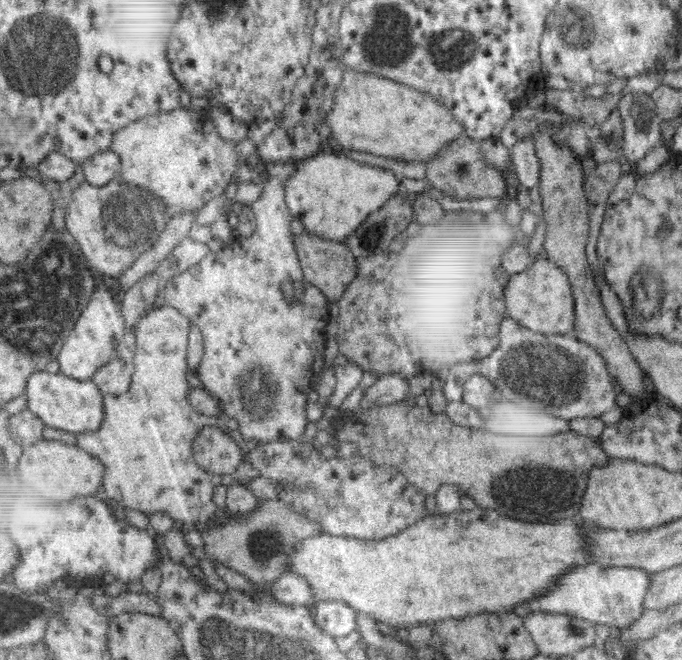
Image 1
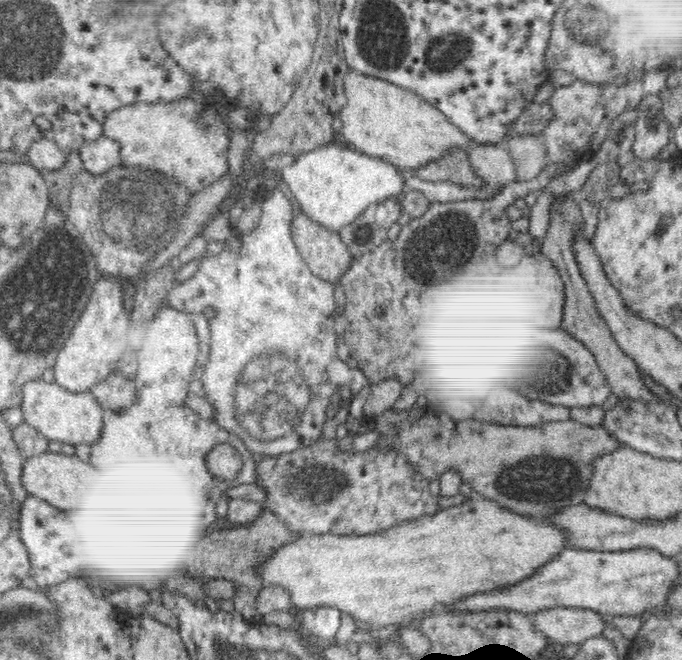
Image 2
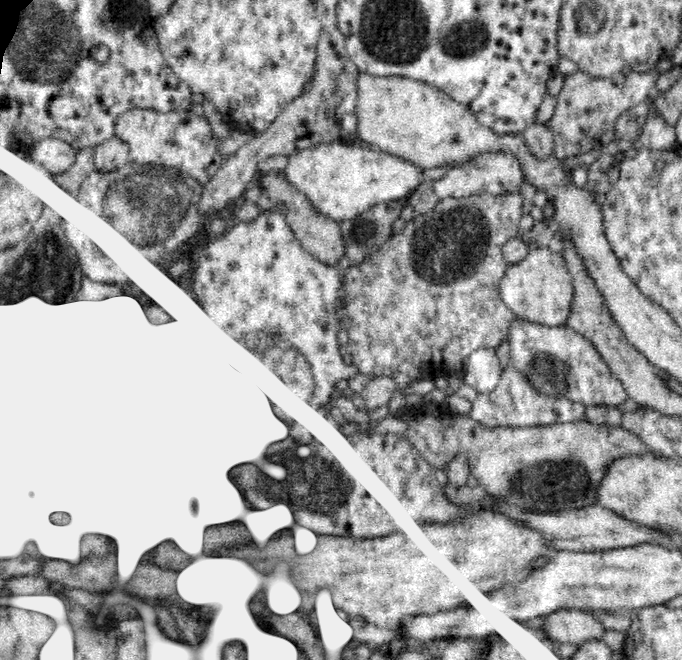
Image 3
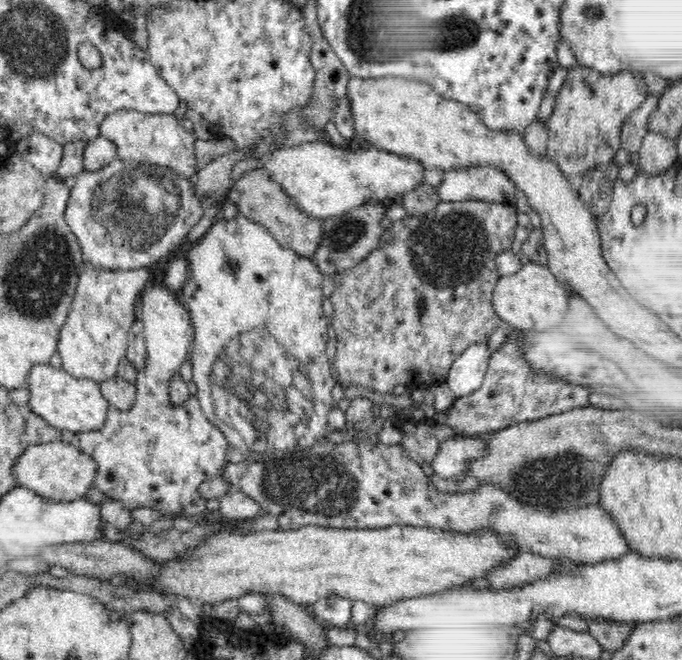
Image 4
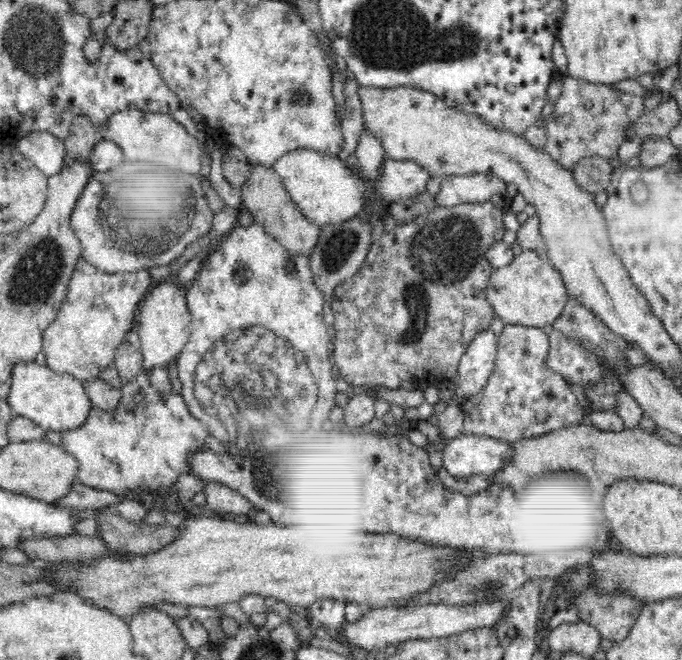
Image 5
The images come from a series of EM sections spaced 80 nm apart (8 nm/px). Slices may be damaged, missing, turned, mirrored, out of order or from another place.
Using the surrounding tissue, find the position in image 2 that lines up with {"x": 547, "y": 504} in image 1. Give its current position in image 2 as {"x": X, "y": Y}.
{"x": 548, "y": 494}

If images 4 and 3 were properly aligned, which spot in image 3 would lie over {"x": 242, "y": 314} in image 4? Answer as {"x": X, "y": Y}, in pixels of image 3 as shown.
{"x": 253, "y": 309}

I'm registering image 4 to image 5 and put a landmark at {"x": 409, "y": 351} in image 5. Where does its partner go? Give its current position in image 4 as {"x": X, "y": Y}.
{"x": 403, "y": 352}

